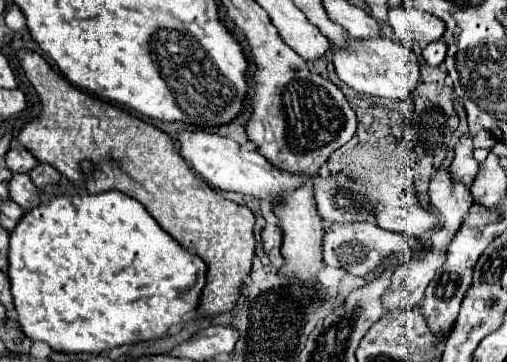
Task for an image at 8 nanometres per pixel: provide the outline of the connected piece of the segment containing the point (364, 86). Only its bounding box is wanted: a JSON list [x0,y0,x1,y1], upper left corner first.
[333,37,419,101]

